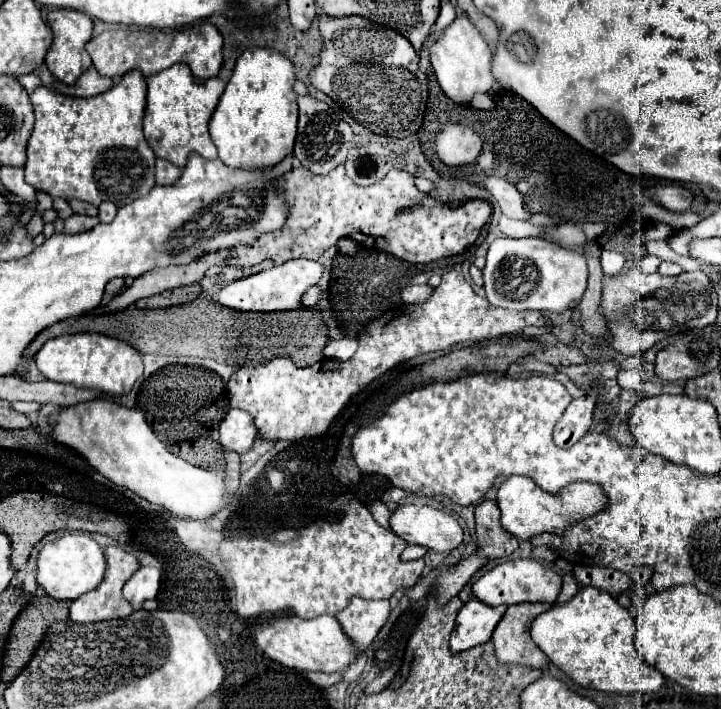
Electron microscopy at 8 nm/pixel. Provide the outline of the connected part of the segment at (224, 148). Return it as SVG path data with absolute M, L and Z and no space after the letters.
M248 47L236 61L230 81L210 119L210 137L228 167L256 169L278 165L292 153L298 123L294 63L268 47Z

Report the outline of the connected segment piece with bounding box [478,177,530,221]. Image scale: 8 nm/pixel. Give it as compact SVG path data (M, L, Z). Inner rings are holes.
M486 177L482 183L478 183L478 187L490 193L498 201L504 215L512 219L522 219L522 221L530 217L522 207L522 195L510 181L500 177Z

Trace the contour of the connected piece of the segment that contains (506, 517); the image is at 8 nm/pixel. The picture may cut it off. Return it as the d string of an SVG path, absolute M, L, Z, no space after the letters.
M512 475L498 487L496 503L502 511L500 525L504 527L504 531L514 535L516 539L530 539L540 533L562 535L570 521L576 521L586 515L594 515L594 513L602 511L606 499L604 499L602 489L594 483L576 483L558 495L550 495L550 493L542 491L532 479L528 479L524 475Z

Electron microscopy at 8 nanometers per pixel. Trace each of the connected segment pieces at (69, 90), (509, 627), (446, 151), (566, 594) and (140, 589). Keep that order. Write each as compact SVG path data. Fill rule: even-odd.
M90 67L88 71L84 71L78 81L74 85L64 85L58 79L54 79L54 91L62 93L62 95L76 95L76 97L92 97L96 93L102 93L104 89L108 89L112 85L112 79L102 77L94 67Z
M520 603L508 607L500 625L492 633L494 653L500 663L524 665L538 671L548 665L548 657L530 639L532 621L548 609L548 603Z
M450 123L438 131L434 139L434 151L444 165L468 165L480 155L482 139L472 127Z
M566 573L564 575L564 585L562 585L562 593L560 593L560 597L558 597L558 605L562 605L562 603L568 603L574 595L578 593L578 583L576 583L576 579L570 575L570 573Z
M140 567L124 585L124 599L140 611L144 601L150 601L158 595L162 573L156 567Z

